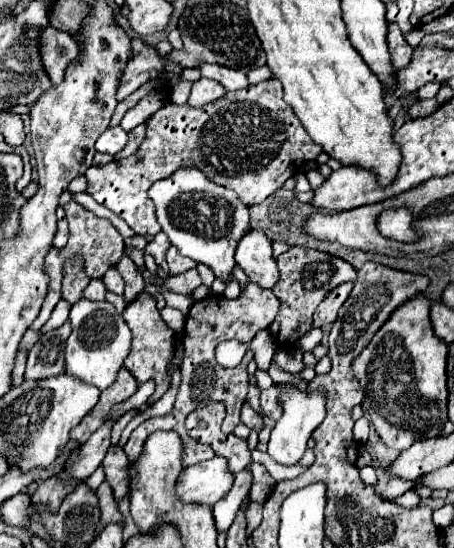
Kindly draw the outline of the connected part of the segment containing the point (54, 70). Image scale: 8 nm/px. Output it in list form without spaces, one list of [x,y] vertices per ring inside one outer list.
[[[46,26],[42,30],[40,42],[42,42],[42,64],[46,66],[46,74],[50,74],[52,84],[60,84],[64,68],[78,56],[76,42],[72,40],[70,34],[54,30],[52,26]]]

